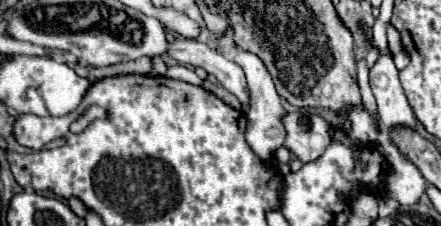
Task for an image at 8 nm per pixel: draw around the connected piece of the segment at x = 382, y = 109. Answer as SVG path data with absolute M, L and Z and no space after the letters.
M390 54L378 56L378 60L370 68L370 88L378 104L380 120L386 128L390 128L390 124L410 124L414 128L416 118L402 92L398 68L394 66Z

